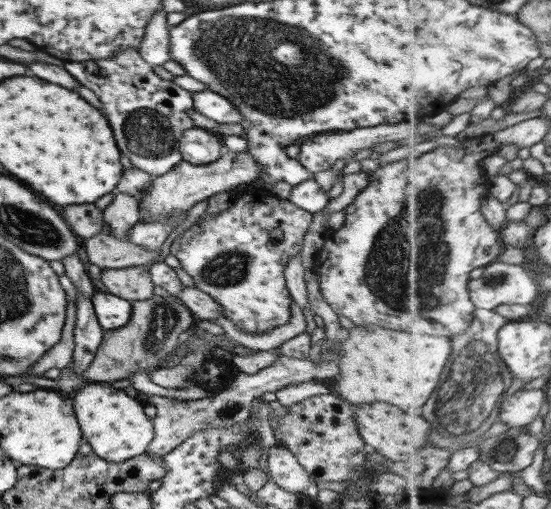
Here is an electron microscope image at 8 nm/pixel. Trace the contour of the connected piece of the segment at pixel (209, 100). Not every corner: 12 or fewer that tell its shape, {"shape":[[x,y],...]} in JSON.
{"shape":[[204,89],[192,94],[194,111],[219,124],[240,113],[227,99]]}

